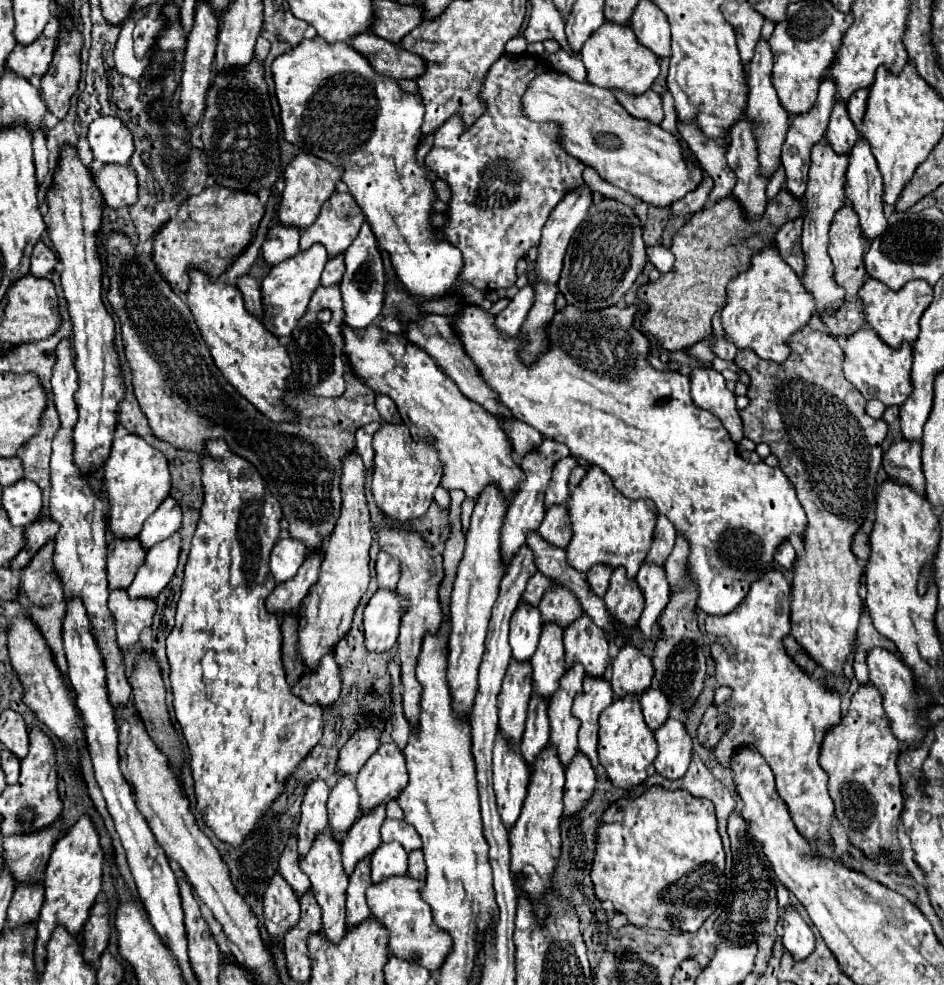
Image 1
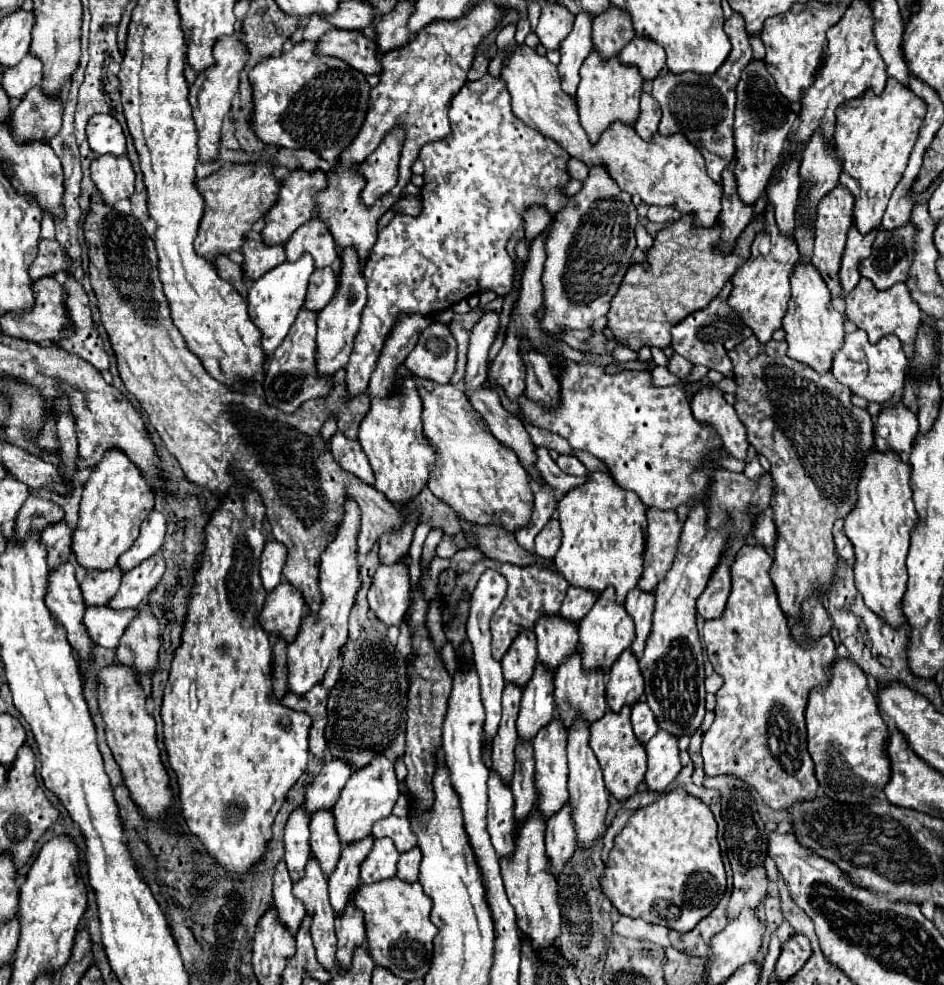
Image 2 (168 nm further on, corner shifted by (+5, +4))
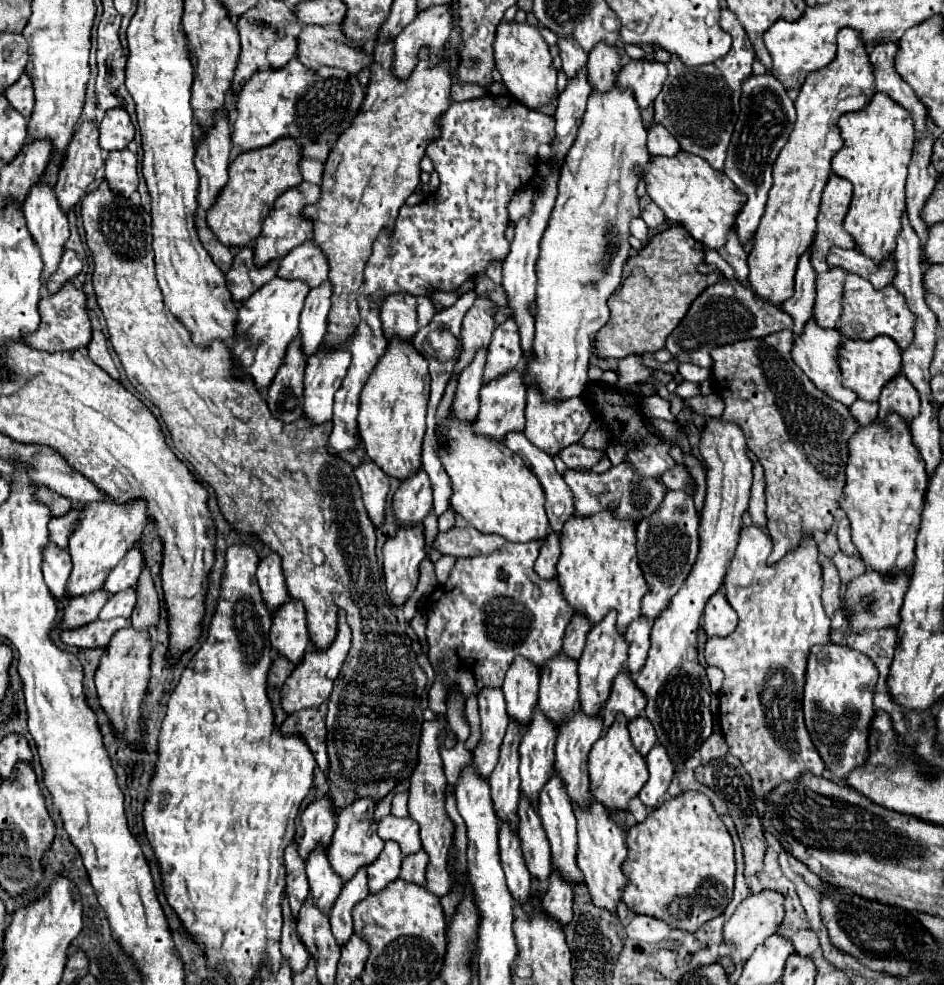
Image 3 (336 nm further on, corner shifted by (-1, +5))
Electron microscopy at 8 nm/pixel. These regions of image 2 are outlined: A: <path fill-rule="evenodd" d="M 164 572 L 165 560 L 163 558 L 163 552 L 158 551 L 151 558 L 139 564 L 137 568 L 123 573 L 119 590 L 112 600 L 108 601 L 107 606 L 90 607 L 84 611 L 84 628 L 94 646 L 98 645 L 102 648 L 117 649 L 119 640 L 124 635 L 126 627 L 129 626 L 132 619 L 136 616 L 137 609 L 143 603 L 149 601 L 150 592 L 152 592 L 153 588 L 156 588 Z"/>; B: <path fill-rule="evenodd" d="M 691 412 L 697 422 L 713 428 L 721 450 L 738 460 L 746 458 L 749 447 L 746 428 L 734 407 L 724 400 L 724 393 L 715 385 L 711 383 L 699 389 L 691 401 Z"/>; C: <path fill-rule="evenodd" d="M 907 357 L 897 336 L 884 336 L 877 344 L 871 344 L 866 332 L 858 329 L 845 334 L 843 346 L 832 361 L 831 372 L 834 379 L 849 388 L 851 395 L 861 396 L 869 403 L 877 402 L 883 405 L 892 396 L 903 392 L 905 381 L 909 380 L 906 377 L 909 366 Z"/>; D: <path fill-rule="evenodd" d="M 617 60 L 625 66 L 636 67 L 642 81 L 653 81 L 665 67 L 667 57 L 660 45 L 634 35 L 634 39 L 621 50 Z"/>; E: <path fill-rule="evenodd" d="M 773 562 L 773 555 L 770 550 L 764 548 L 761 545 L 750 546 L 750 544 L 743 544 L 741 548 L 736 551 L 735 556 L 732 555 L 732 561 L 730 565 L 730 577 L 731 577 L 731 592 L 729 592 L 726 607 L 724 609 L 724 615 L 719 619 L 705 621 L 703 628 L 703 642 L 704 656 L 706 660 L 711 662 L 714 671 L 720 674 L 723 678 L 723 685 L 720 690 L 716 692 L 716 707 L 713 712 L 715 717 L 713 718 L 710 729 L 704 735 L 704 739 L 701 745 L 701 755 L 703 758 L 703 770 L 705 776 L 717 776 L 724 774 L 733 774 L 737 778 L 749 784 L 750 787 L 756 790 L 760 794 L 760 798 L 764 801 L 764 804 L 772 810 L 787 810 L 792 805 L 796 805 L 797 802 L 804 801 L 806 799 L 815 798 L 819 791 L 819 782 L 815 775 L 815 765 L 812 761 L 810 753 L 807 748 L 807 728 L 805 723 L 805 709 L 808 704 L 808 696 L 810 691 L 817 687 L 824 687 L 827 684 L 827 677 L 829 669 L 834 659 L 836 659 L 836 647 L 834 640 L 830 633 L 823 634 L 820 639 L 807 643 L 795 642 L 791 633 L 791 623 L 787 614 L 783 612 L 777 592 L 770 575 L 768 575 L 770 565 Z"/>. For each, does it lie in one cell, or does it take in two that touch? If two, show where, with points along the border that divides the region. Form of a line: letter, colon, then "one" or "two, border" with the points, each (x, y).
A: two, border (107, 604), (112, 610), (136, 609)
B: one
C: one
D: one
E: one

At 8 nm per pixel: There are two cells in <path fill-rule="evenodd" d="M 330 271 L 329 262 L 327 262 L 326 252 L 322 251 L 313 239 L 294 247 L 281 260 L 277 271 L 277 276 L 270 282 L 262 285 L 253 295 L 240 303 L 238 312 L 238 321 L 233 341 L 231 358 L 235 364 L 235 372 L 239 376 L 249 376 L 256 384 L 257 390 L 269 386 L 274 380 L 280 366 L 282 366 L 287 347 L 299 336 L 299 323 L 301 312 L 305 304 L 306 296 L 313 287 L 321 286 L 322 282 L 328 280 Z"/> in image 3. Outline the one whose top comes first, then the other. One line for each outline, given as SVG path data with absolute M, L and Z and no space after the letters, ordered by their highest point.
M310 239L294 247L280 260L277 276L306 282L307 286L318 288L328 280L329 271L326 252Z
M273 277L253 295L240 303L231 358L239 376L249 376L257 390L269 386L282 366L287 347L299 336L299 323L311 287L295 279Z

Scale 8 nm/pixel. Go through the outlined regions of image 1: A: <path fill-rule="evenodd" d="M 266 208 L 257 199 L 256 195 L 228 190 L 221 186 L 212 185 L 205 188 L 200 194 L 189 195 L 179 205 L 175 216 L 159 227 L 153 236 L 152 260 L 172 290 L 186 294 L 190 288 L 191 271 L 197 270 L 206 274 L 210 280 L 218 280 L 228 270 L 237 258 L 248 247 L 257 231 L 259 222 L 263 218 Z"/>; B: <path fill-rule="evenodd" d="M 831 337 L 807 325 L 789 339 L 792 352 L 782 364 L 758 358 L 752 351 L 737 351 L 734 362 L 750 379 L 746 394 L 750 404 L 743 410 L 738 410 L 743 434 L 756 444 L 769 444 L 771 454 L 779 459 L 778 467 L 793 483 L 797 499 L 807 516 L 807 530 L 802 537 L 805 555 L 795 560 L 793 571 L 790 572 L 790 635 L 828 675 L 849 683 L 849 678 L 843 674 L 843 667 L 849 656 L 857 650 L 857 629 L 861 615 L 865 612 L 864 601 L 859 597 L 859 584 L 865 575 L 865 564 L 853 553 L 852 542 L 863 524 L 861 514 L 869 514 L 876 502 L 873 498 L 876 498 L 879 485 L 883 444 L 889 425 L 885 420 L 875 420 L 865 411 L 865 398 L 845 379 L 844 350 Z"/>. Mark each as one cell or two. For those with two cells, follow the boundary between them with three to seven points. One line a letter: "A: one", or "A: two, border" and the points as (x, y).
A: one
B: one

